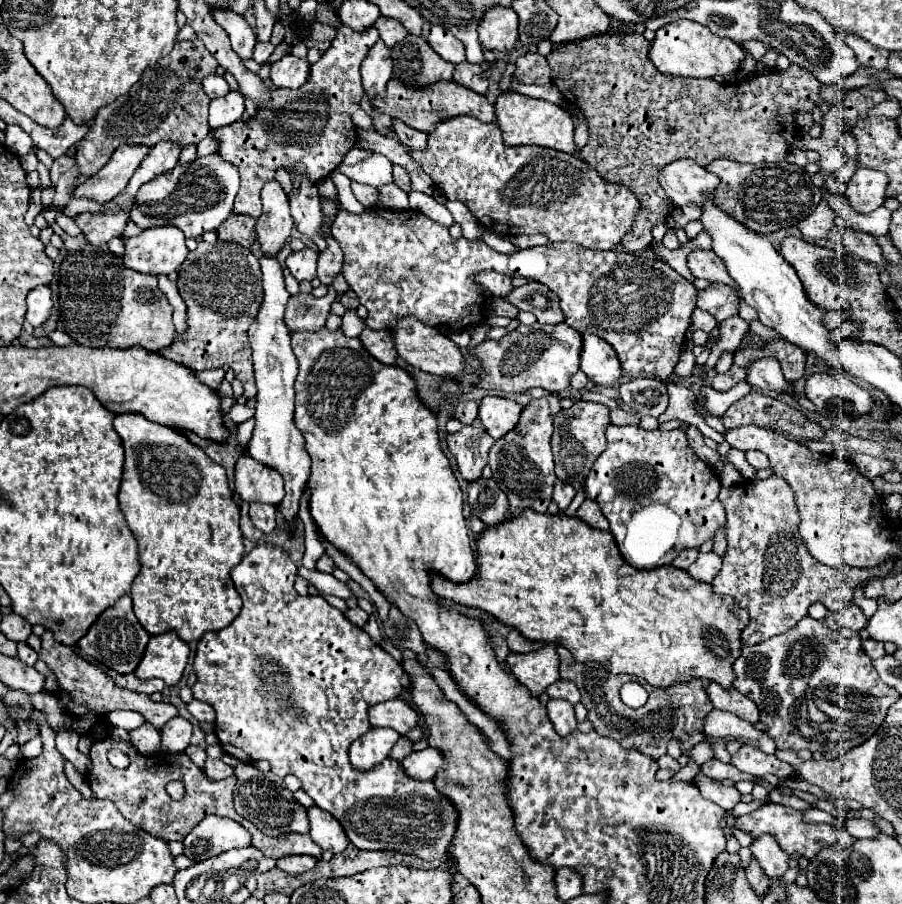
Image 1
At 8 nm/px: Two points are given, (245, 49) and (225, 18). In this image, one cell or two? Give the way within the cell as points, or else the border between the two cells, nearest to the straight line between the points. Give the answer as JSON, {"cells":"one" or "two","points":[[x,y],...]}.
{"cells":"one","points":[[249,41]]}

